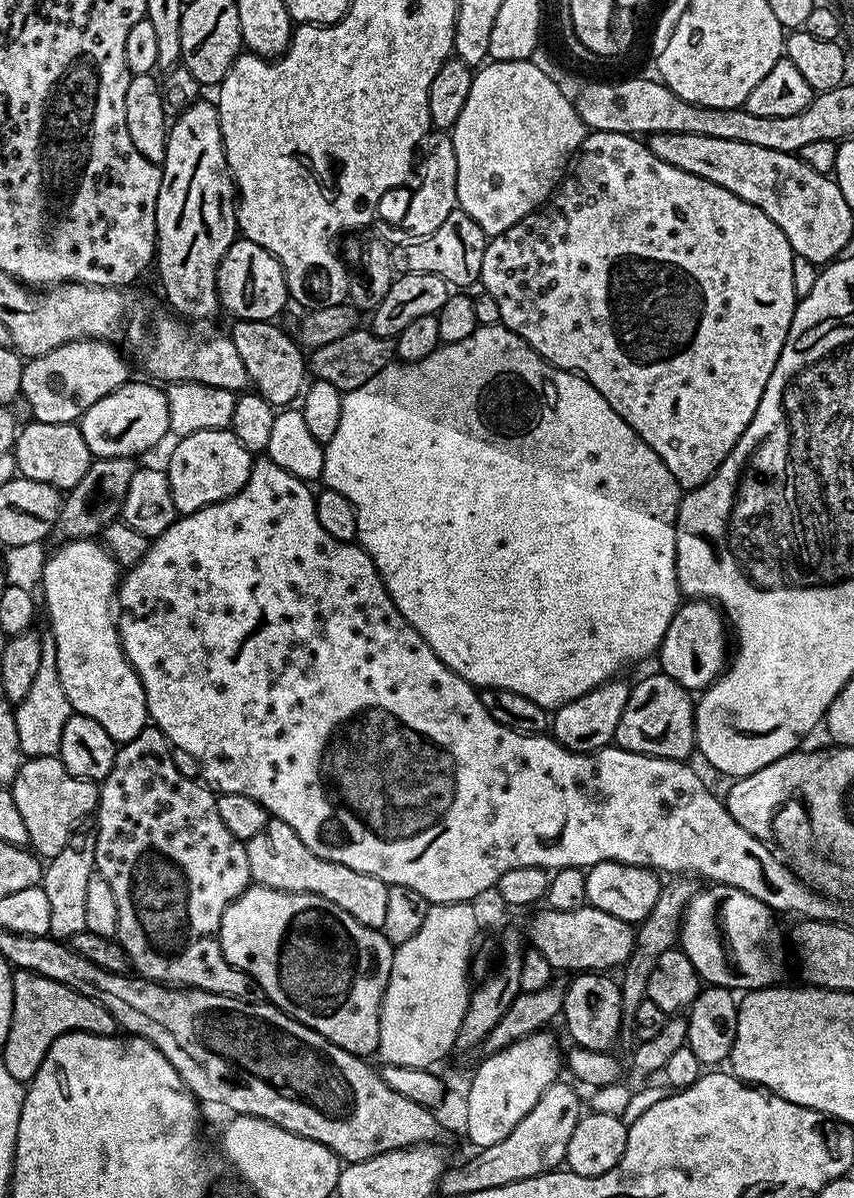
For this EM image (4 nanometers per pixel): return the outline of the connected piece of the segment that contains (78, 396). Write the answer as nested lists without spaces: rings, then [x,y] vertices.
[[[75,340],[50,350],[45,356],[31,357],[22,374],[22,400],[28,403],[35,422],[71,424],[79,421],[98,398],[129,383],[128,364],[120,357],[115,343],[107,340]]]

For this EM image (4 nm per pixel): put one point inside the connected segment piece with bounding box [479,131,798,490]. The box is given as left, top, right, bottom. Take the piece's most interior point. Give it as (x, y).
(672, 297)

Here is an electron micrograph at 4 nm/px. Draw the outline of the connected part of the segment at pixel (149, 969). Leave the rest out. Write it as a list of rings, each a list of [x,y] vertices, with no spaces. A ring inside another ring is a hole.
[[[155,726],[144,727],[138,734],[138,738],[117,747],[114,766],[110,770],[110,774],[100,784],[100,802],[97,804],[94,813],[94,821],[96,820],[96,825],[94,825],[96,833],[96,872],[102,878],[106,878],[110,890],[114,890],[114,899],[118,902],[118,930],[116,936],[119,944],[124,948],[124,953],[128,956],[128,963],[135,975],[173,988],[201,988],[207,992],[217,992],[223,996],[243,997],[247,993],[244,991],[250,988],[250,980],[224,957],[224,951],[220,945],[220,923],[226,906],[237,900],[253,883],[250,874],[248,846],[245,841],[234,838],[234,834],[230,834],[230,830],[226,830],[226,825],[222,823],[222,818],[218,814],[217,793],[201,783],[199,779],[196,779],[197,781],[191,780],[176,765],[175,758],[177,759],[172,745],[168,743],[167,738]]]

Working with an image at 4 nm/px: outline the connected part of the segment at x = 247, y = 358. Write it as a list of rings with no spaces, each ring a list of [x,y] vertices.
[[[236,320],[233,325],[230,335],[238,350],[238,358],[242,358],[242,366],[246,366],[251,387],[273,406],[295,405],[306,387],[306,356],[300,353],[301,345],[296,345],[276,322]]]

